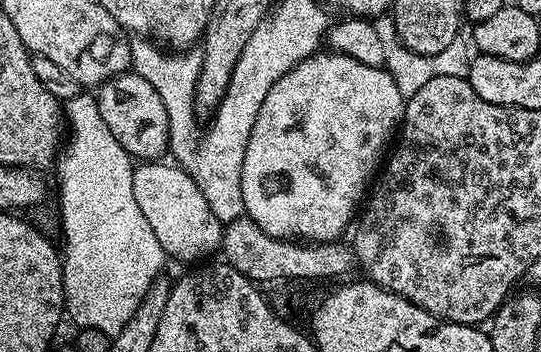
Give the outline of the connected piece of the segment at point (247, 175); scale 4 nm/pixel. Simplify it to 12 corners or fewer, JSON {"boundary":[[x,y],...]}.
{"boundary":[[319,52],[270,84],[240,180],[273,238],[337,242],[406,115]]}

